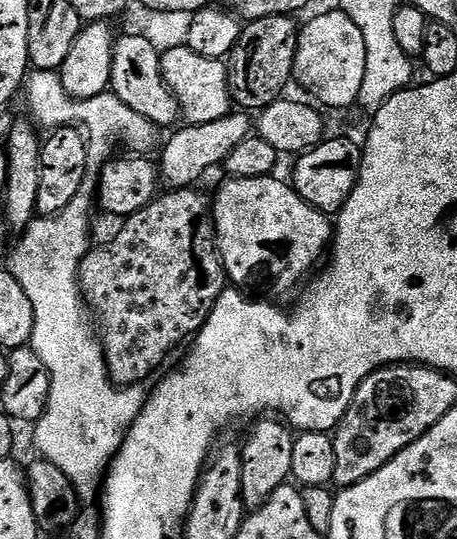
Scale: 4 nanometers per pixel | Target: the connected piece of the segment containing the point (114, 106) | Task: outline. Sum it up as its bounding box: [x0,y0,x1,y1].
[23,72,156,162]

